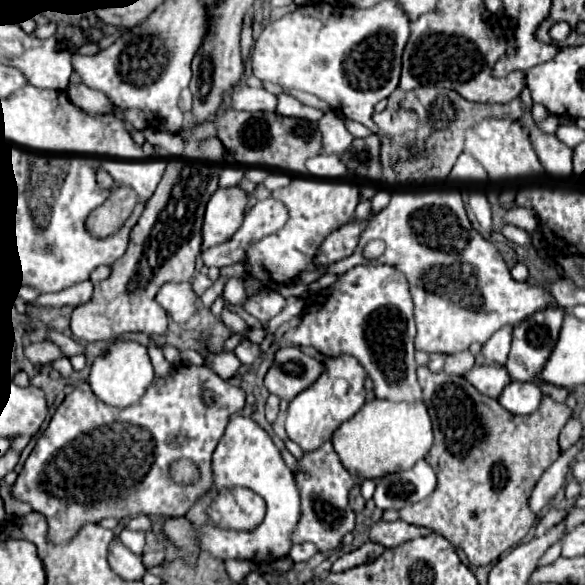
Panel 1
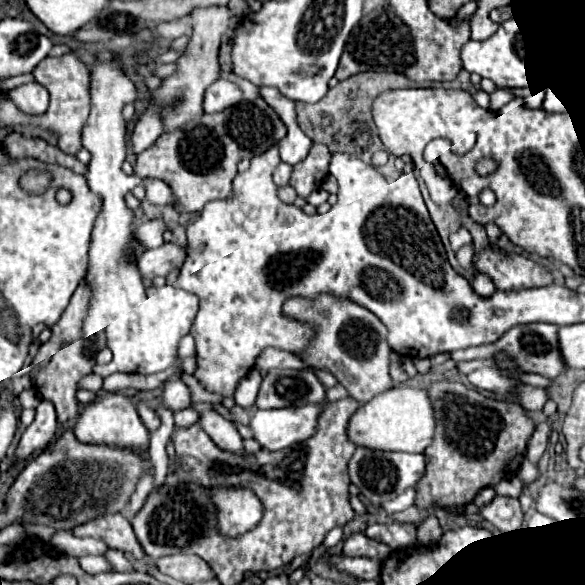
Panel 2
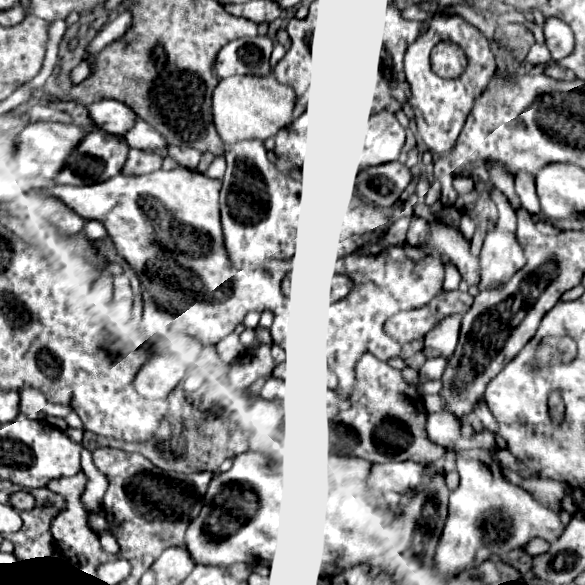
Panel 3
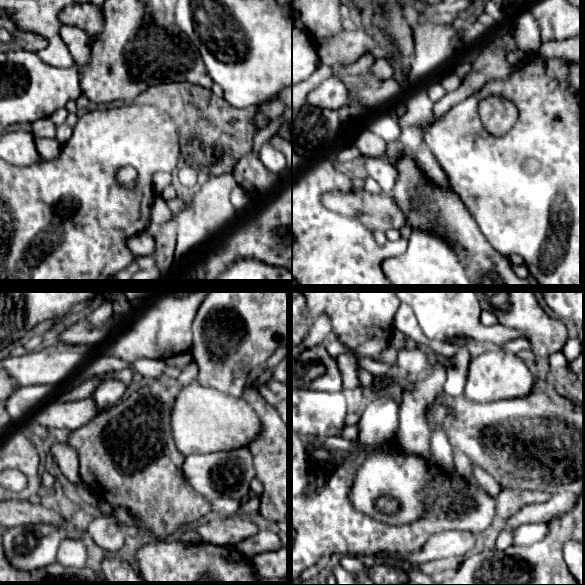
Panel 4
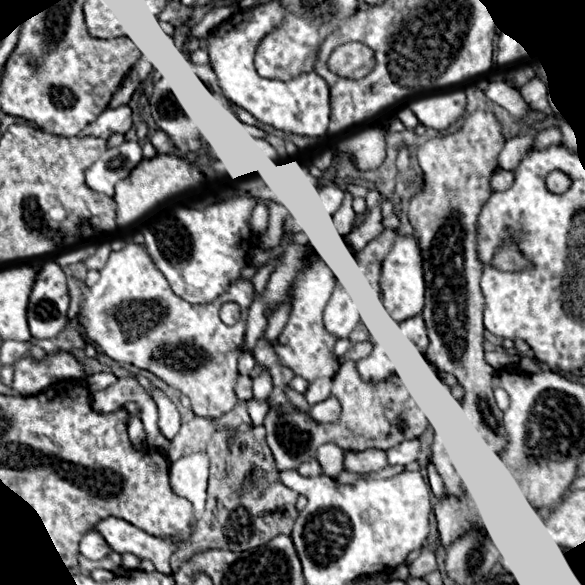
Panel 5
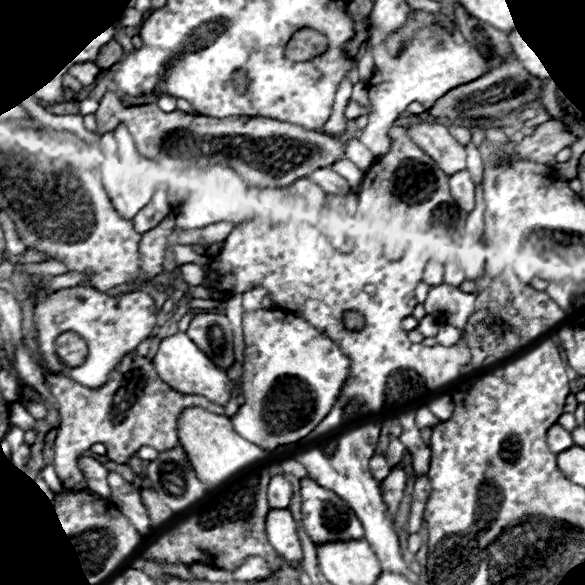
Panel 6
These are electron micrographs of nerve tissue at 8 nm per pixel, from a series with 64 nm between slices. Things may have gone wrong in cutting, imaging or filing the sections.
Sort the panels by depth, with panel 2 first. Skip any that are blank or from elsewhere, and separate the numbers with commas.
2, 4, 6, 3, 1, 5

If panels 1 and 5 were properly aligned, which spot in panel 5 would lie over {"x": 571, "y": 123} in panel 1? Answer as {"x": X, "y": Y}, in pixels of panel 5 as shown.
{"x": 118, "y": 570}

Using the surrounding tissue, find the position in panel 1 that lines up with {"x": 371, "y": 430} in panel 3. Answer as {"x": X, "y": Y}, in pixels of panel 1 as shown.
{"x": 276, "y": 141}

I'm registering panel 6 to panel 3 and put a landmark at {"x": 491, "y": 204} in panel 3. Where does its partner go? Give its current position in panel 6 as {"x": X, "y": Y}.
{"x": 188, "y": 235}

